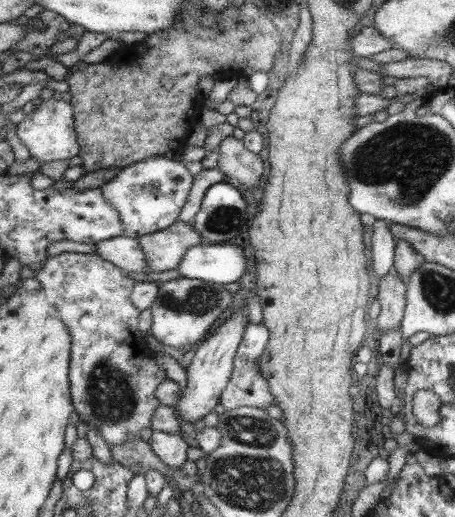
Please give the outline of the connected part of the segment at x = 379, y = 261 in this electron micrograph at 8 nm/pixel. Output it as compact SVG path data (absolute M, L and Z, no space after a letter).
M376 219L372 224L370 263L372 263L375 283L387 275L393 267L395 241L388 231L388 222Z

